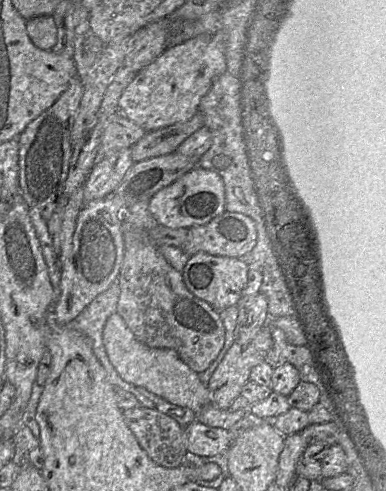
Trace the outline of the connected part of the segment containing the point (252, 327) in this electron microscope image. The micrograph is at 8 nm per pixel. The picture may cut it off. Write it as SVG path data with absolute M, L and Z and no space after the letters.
M261 292L244 295L237 306L243 307L246 312L246 320L240 329L237 341L249 343L258 331L269 322L267 299Z

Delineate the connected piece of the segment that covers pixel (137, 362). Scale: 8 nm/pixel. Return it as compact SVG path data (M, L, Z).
M115 312L107 318L102 339L109 360L124 381L145 388L172 404L187 407L195 414L211 403L208 386L203 384L198 373L183 362L174 349L149 347L143 344L136 339L118 313Z

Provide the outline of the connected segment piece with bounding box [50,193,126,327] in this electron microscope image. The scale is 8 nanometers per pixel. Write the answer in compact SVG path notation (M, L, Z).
M115 193L102 199L90 201L81 208L76 218L69 255L61 263L60 295L50 313L52 327L54 325L65 325L72 321L98 294L105 291L116 281L124 257L122 221L125 208L122 199Z

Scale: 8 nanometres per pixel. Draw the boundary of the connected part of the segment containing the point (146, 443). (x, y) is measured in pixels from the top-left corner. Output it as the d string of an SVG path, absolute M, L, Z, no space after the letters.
M144 406L125 410L123 416L140 446L156 464L166 468L184 464L188 453L184 427L173 417Z

